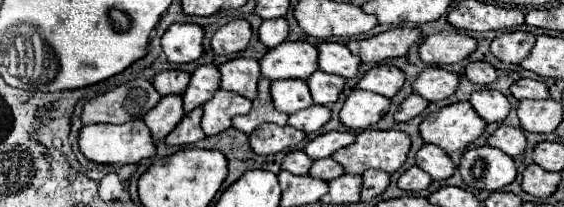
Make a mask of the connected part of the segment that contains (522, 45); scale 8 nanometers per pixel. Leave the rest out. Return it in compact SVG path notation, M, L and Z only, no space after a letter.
M506 31L492 41L490 49L502 63L520 63L534 47L534 41L536 35L528 31Z

